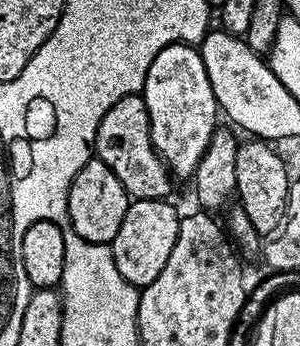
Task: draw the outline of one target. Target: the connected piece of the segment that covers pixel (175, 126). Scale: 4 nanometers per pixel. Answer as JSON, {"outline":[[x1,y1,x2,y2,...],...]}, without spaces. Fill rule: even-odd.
{"outline":[[182,41,170,43,161,49,149,65,141,94,155,151,176,178,190,178,219,123,219,108,200,50]]}

